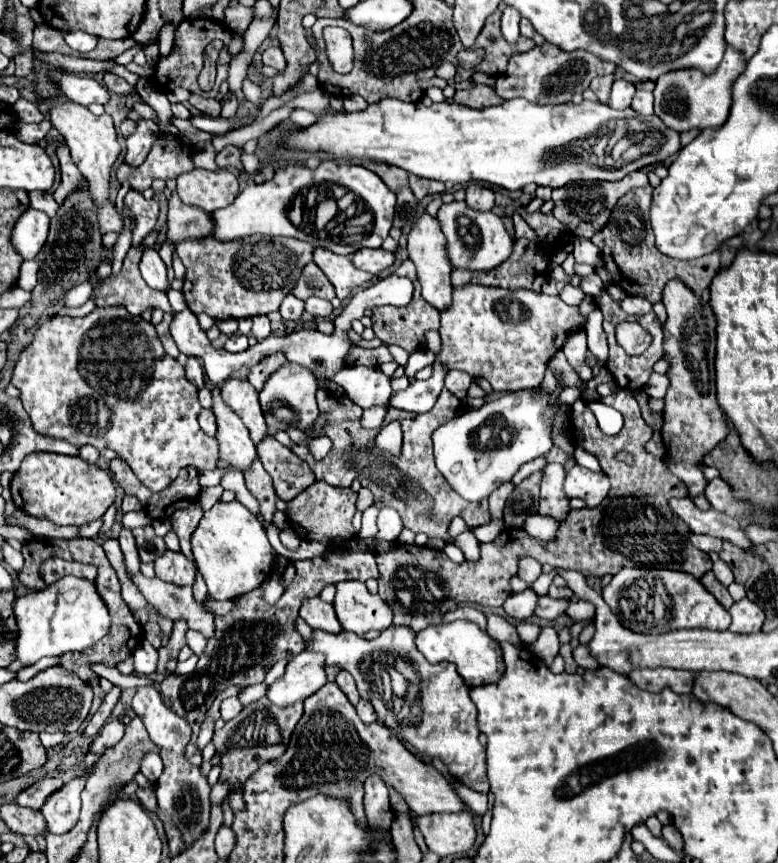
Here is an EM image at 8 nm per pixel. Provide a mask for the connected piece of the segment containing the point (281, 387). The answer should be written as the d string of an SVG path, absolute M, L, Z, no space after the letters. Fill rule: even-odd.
M285 364L285 366L281 366L275 374L269 376L269 380L265 382L263 390L259 392L261 408L263 408L263 414L267 418L269 428L273 430L275 424L277 424L277 422L273 422L273 418L275 418L273 410L277 406L287 406L287 408L291 408L299 416L299 420L295 424L291 424L291 426L299 428L299 430L307 430L317 420L317 416L319 416L319 408L317 408L317 402L315 402L315 392L317 392L317 378L315 378L315 374L311 370L301 368L297 364Z

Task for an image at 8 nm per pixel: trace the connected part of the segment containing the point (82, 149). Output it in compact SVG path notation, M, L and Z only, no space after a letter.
M59 102L59 104L53 104L49 108L49 120L51 120L53 128L57 128L59 134L65 138L65 142L67 142L67 146L71 150L73 162L77 164L81 174L91 184L91 196L93 196L95 204L99 206L101 234L105 234L105 232L119 232L123 228L123 220L121 220L119 212L115 210L115 206L107 198L107 192L109 192L109 172L111 172L111 166L117 160L119 152L121 152L121 146L117 144L117 134L115 134L113 118L109 114L95 116L93 112L89 112L87 106L79 106L75 102Z

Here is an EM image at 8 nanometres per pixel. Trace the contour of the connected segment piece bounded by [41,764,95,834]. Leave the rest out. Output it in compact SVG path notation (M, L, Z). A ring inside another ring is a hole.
M95 764L89 766L83 776L69 780L65 786L55 790L47 798L47 804L43 804L43 808L41 808L41 814L45 816L45 822L47 822L47 832L65 834L75 826L75 822L79 818L79 796L83 792L83 784L87 784L87 776L93 772L93 768L95 768Z

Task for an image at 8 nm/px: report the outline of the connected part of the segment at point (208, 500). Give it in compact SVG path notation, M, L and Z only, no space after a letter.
M221 485L206 488L199 499L203 511L211 509L220 500L223 491Z

